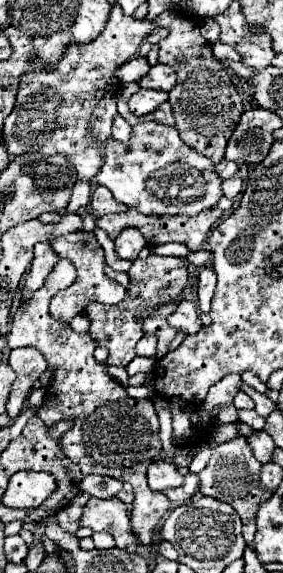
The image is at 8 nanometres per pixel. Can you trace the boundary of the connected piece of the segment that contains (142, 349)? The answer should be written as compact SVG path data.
M144 336L144 338L136 344L136 354L138 354L138 356L156 358L156 340L154 340L154 336Z

